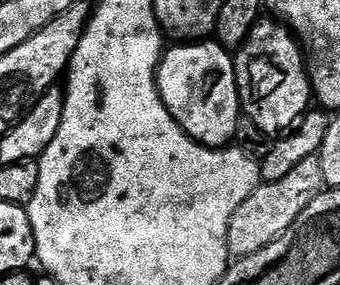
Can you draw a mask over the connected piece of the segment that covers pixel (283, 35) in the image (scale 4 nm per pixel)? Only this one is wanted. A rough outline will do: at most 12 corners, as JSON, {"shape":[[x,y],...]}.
{"shape":[[259,20],[236,51],[243,115],[271,136],[311,109],[308,58]]}

